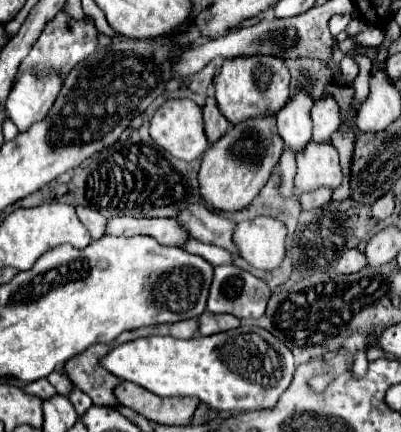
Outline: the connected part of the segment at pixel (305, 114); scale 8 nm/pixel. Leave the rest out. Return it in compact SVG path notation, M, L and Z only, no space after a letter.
M307 71L299 75L299 87L277 113L277 129L285 141L285 147L291 151L301 151L311 141L311 109L313 109L313 95L311 95L311 79Z

